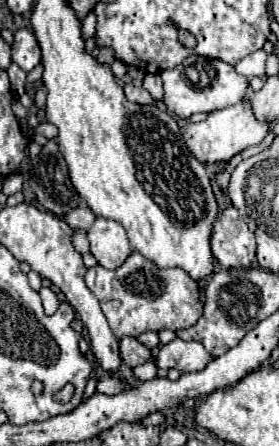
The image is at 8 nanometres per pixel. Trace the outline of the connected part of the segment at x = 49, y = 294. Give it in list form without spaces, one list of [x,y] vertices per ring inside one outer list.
[[[41,287],[39,294],[42,299],[43,307],[45,307],[45,313],[47,313],[47,315],[53,315],[53,313],[57,311],[57,307],[59,307],[57,295],[55,295],[49,287]]]

